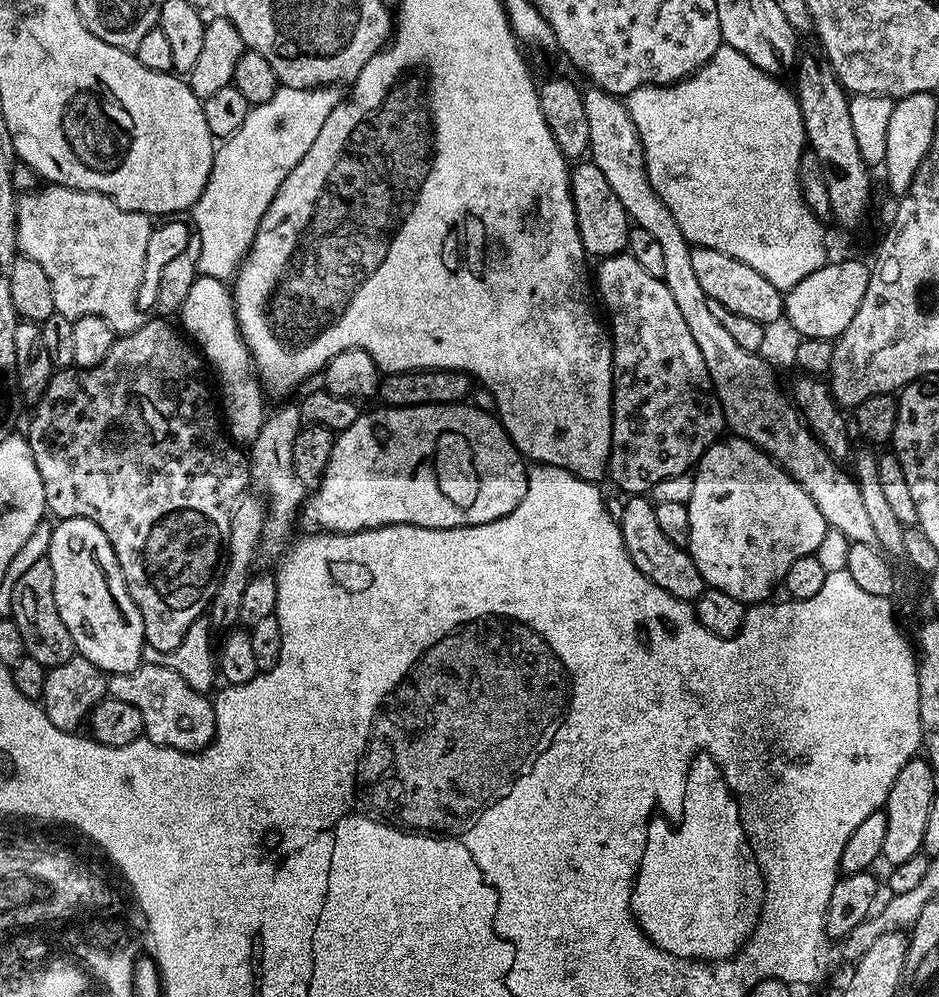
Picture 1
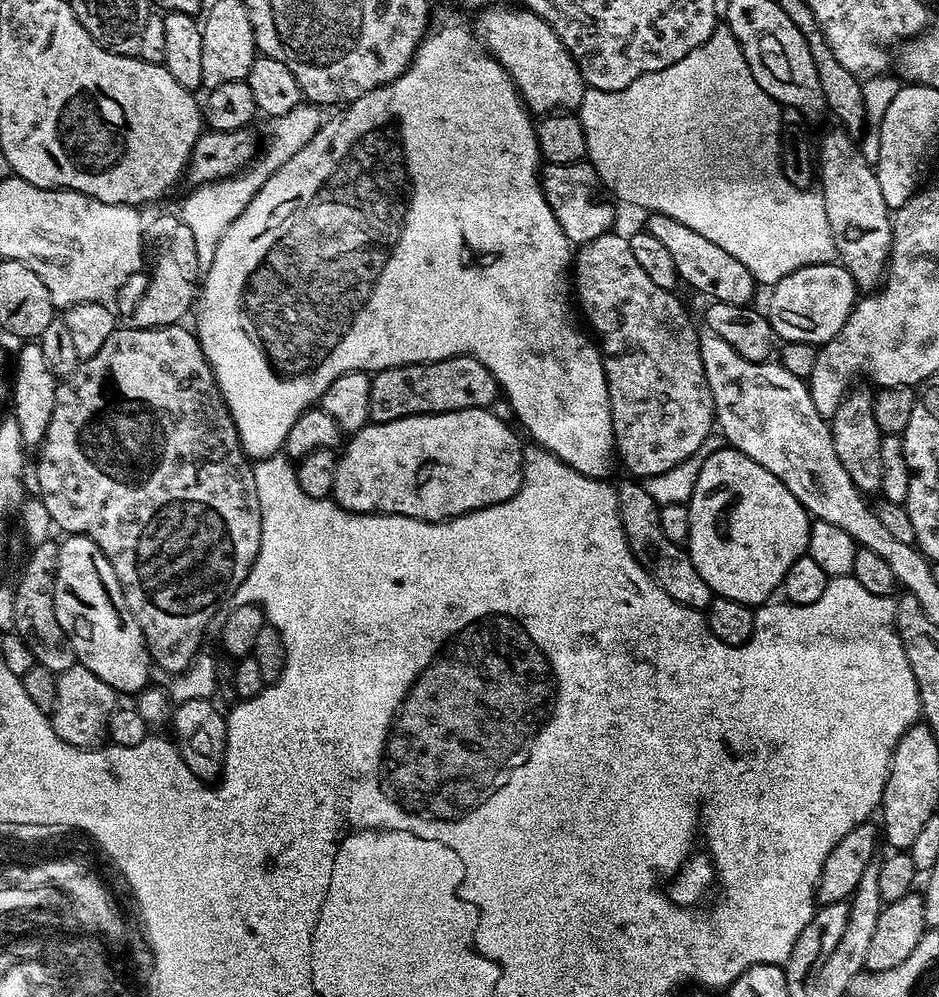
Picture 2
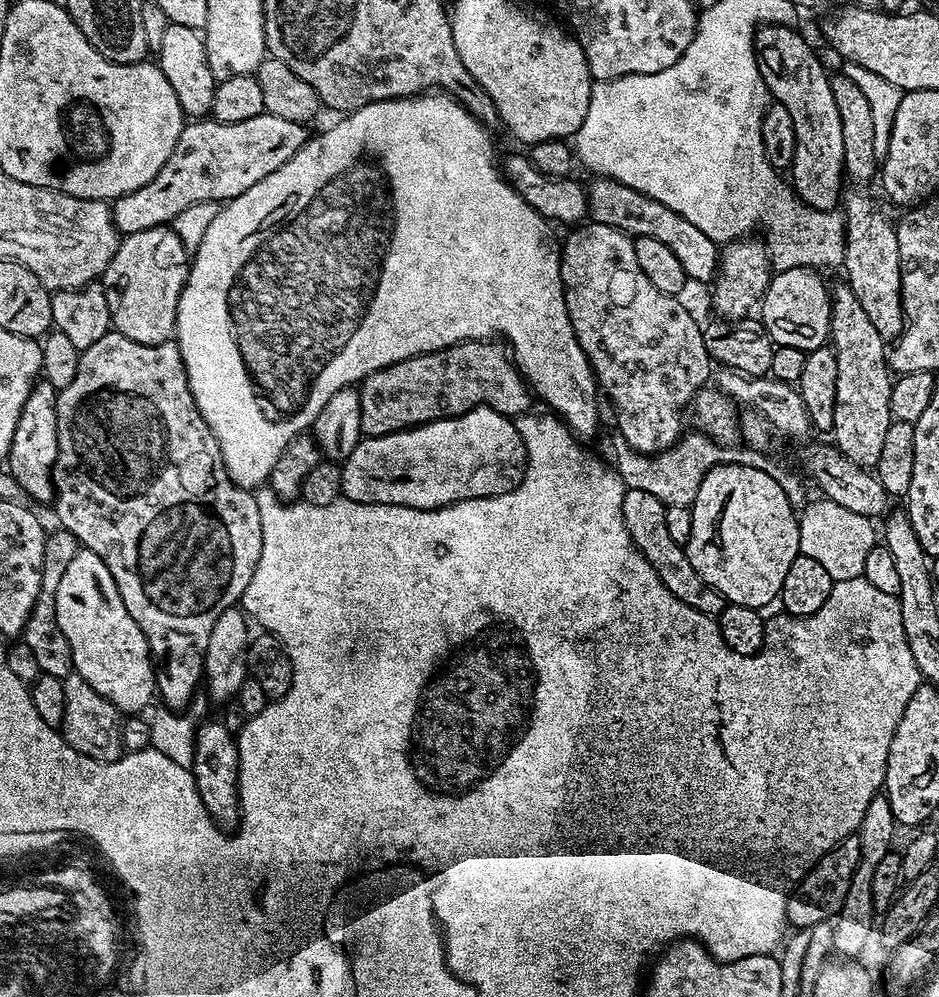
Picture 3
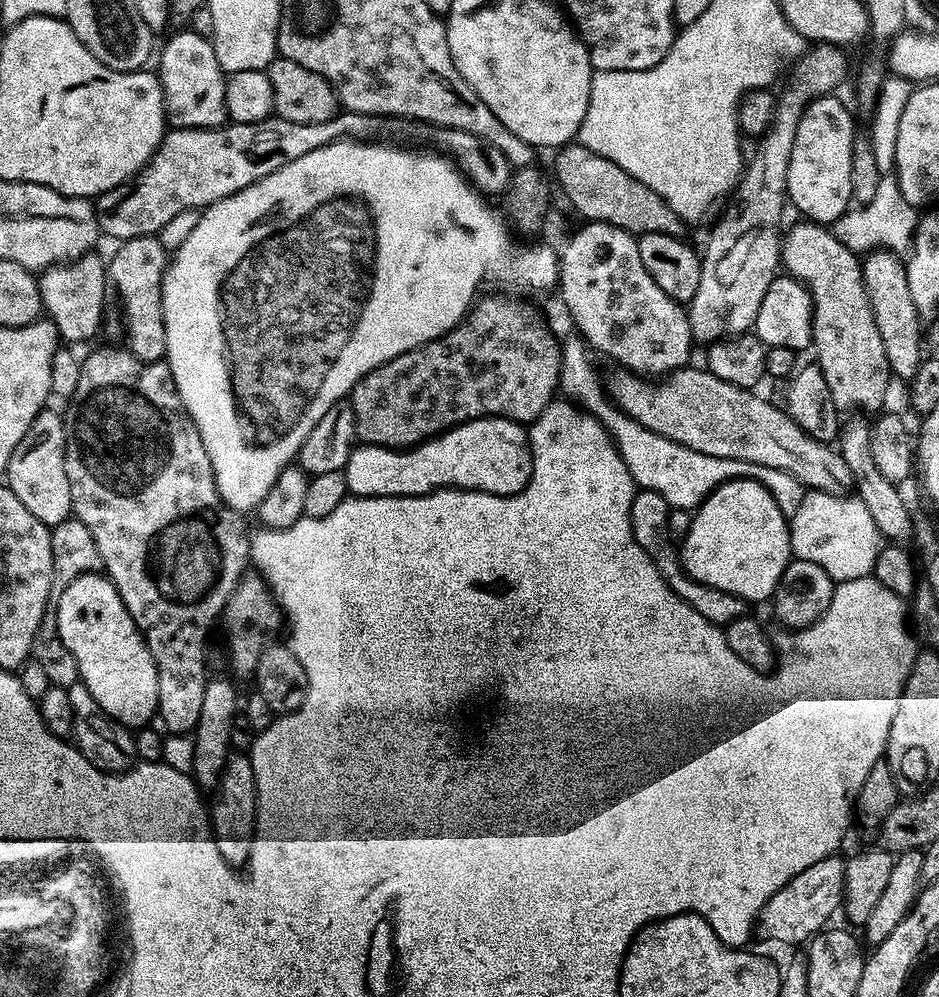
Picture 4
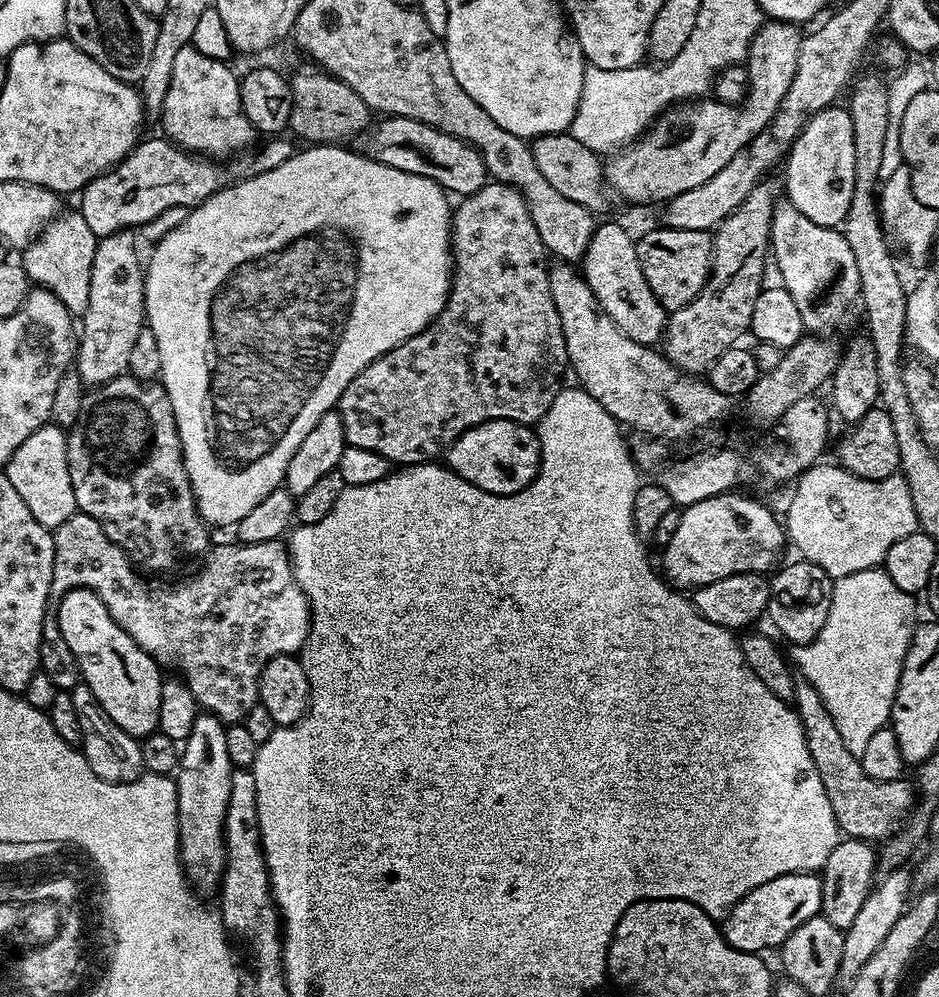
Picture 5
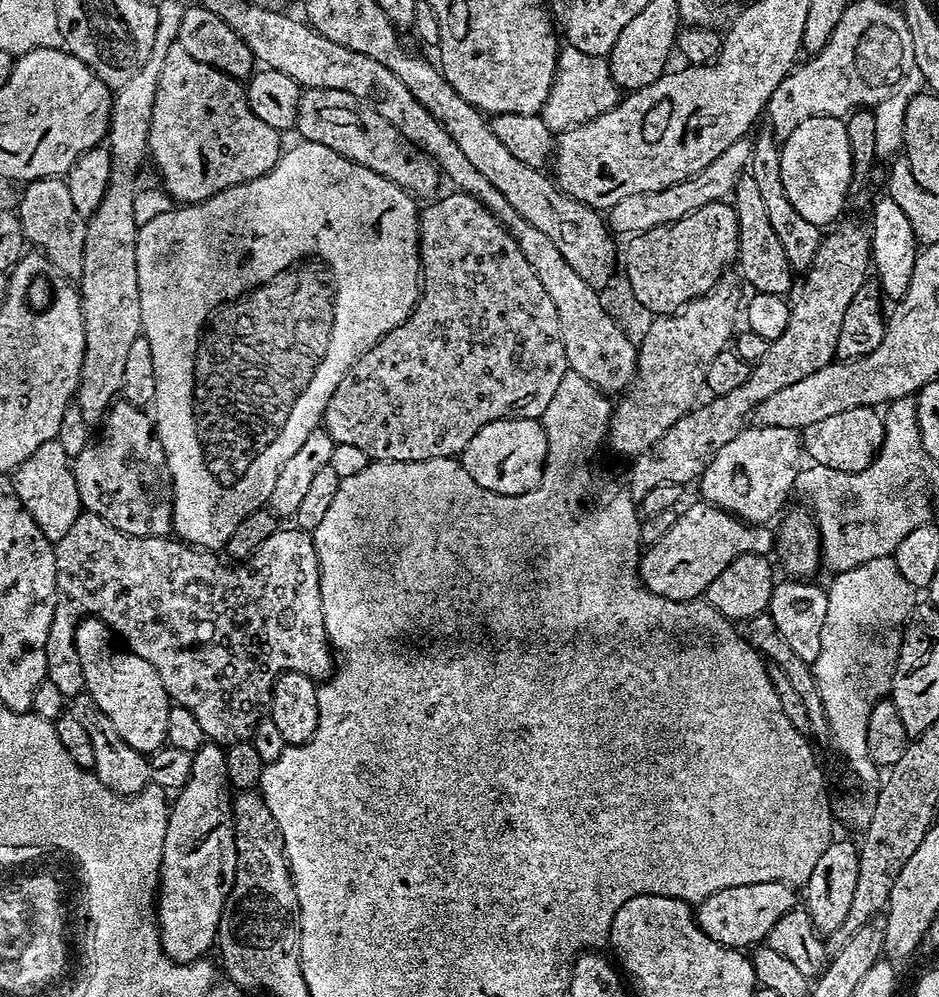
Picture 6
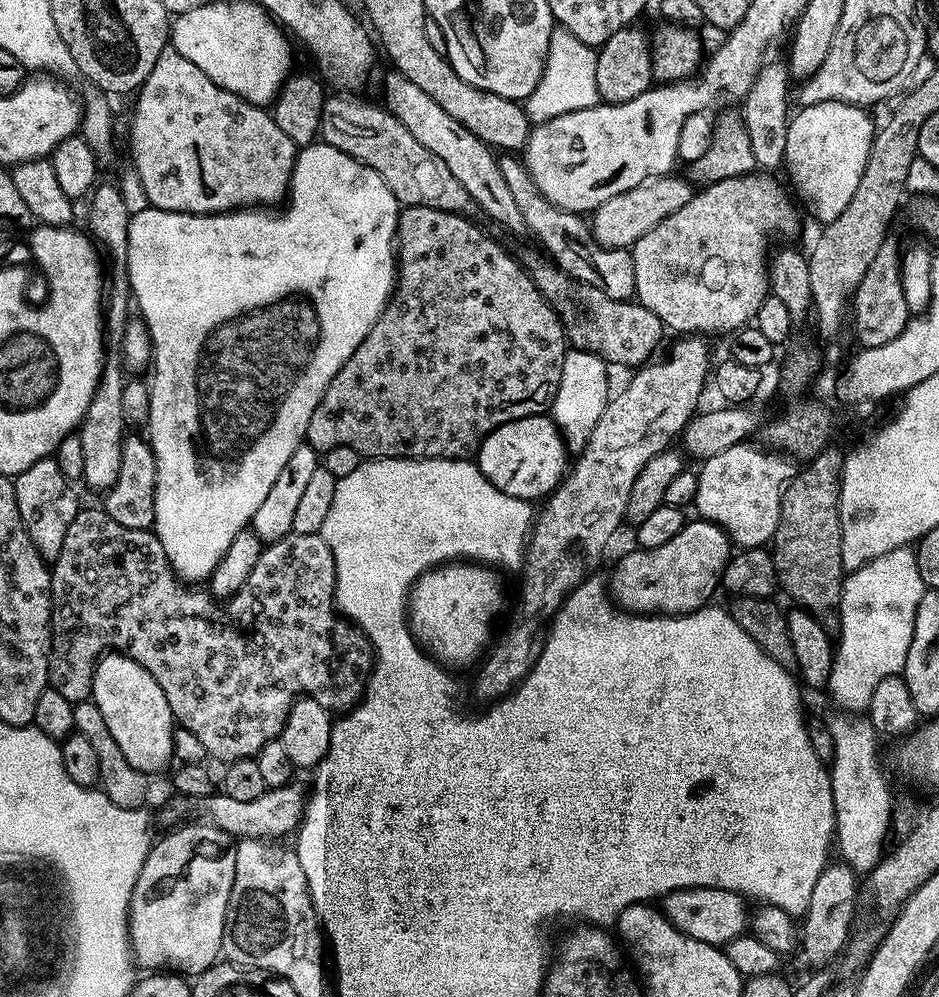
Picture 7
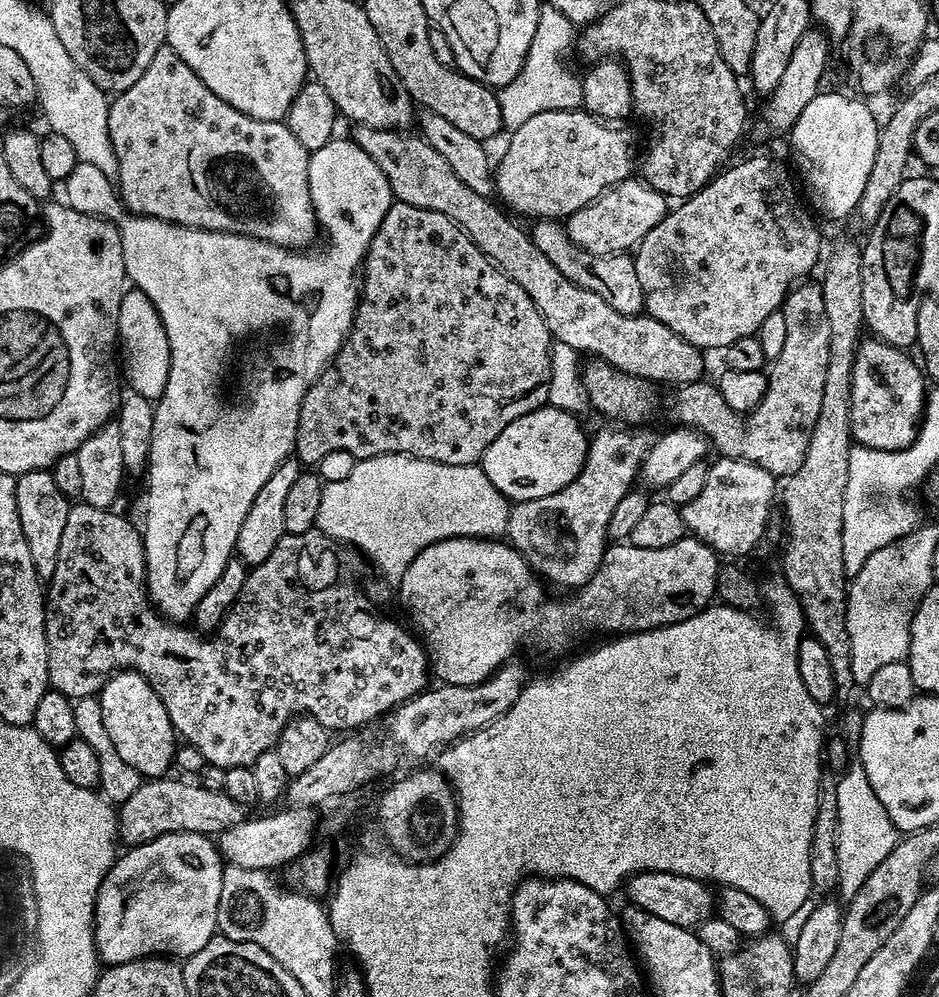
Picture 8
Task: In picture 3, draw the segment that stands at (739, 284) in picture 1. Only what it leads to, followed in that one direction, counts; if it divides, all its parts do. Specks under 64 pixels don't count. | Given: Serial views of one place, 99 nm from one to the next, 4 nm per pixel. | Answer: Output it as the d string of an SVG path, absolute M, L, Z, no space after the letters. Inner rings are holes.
M596 178L593 181L593 184L589 183L586 188L591 223L614 226L614 230L633 238L658 238L658 242L662 242L662 246L668 247L674 258L682 262L682 270L687 274L689 281L711 281L715 277L718 267L718 245L706 238L706 234L702 234L702 230L698 230L694 222L686 222L686 218L682 218L682 214L674 214L670 206L662 206L662 202L630 186L622 186L622 182L607 178Z

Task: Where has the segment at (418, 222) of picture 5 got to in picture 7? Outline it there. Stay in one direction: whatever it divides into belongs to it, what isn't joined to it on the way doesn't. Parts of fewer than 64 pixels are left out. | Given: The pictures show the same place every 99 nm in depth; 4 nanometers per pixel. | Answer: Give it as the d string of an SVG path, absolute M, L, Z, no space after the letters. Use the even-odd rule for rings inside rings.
M313 142L299 149L296 157L296 169L292 171L292 183L286 197L287 204L288 209L285 212L276 212L280 210L233 210L231 212L215 212L214 214L171 212L170 210L162 210L161 208L150 206L146 210L131 216L128 221L128 286L134 293L135 307L136 304L140 307L141 313L139 312L139 315L144 323L147 324L153 349L150 366L152 380L150 379L150 387L148 389L150 410L148 411L146 421L146 429L148 428L146 439L152 445L152 453L156 455L156 497L154 498L154 518L156 523L154 531L166 550L166 558L171 562L172 568L176 571L177 576L185 582L207 581L211 577L214 566L218 566L222 554L226 554L226 546L230 546L230 542L234 542L234 534L238 534L243 528L251 525L254 518L254 510L258 510L259 504L266 499L266 494L270 491L270 486L274 486L282 466L286 466L290 454L294 454L294 450L298 450L298 446L305 443L308 427L310 426L310 418L314 414L318 402L322 402L330 382L338 374L338 370L342 370L342 366L346 366L346 362L354 354L354 350L358 350L358 346L366 338L366 334L370 334L370 330L376 325L380 315L383 314L384 307L388 305L388 301L391 300L392 293L396 287L398 279L398 229L402 205L399 200L394 198L390 186L386 186L384 179L374 170L370 170L365 164L358 162L353 156L348 156L334 146L323 142Z

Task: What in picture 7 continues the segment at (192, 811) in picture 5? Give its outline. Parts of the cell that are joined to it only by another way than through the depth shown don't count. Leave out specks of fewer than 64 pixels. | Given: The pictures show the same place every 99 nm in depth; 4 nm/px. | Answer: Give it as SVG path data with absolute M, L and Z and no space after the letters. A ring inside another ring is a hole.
M184 822L179 826L173 827L169 836L164 836L155 841L152 845L152 853L148 856L146 871L136 877L136 885L134 890L127 897L128 901L128 939L132 945L132 954L135 963L144 970L167 970L173 974L187 974L189 977L195 978L201 972L211 968L217 963L218 957L222 952L222 930L226 922L226 906L230 902L230 890L234 886L234 847L233 837L226 835L222 830L216 828L213 824L207 822L199 822L200 824L192 824L193 822Z

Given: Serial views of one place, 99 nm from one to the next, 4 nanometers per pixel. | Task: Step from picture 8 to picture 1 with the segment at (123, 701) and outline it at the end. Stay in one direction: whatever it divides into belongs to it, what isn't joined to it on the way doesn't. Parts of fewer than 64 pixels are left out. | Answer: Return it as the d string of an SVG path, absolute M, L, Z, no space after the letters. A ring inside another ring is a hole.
M86 518L59 521L53 527L46 558L54 570L54 602L70 638L74 638L77 653L105 674L134 670L142 662L145 646L142 614L138 614L138 606L126 590L106 534Z

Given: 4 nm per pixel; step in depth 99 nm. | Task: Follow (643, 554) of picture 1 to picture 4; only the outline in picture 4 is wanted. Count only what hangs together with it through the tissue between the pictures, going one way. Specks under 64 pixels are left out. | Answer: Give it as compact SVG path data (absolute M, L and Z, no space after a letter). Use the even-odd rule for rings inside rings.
M640 490L632 499L628 515L632 527L632 537L636 539L638 546L650 558L650 562L654 562L658 574L668 583L670 590L674 590L674 594L678 594L678 598L682 598L682 602L686 602L691 608L698 610L698 614L702 614L702 618L706 618L712 624L726 626L745 615L746 602L742 598L738 598L726 590L718 590L714 586L700 584L685 572L684 565L680 562L677 545L666 535L666 521L669 511L666 498L662 498L662 494Z

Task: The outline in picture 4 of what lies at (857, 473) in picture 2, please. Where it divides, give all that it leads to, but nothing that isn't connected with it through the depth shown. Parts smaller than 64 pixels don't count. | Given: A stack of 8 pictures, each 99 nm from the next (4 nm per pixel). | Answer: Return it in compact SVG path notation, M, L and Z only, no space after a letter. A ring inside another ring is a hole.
M815 222L800 223L804 224L796 224L789 232L787 229L783 233L780 259L783 271L804 285L804 289L812 296L811 347L816 348L815 359L826 378L826 386L830 386L830 398L836 411L841 414L879 413L885 407L883 404L888 396L888 383L893 383L894 377L891 366L886 362L886 350L878 334L878 326L874 326L874 310L868 301L860 269L861 257L838 242L831 227Z

